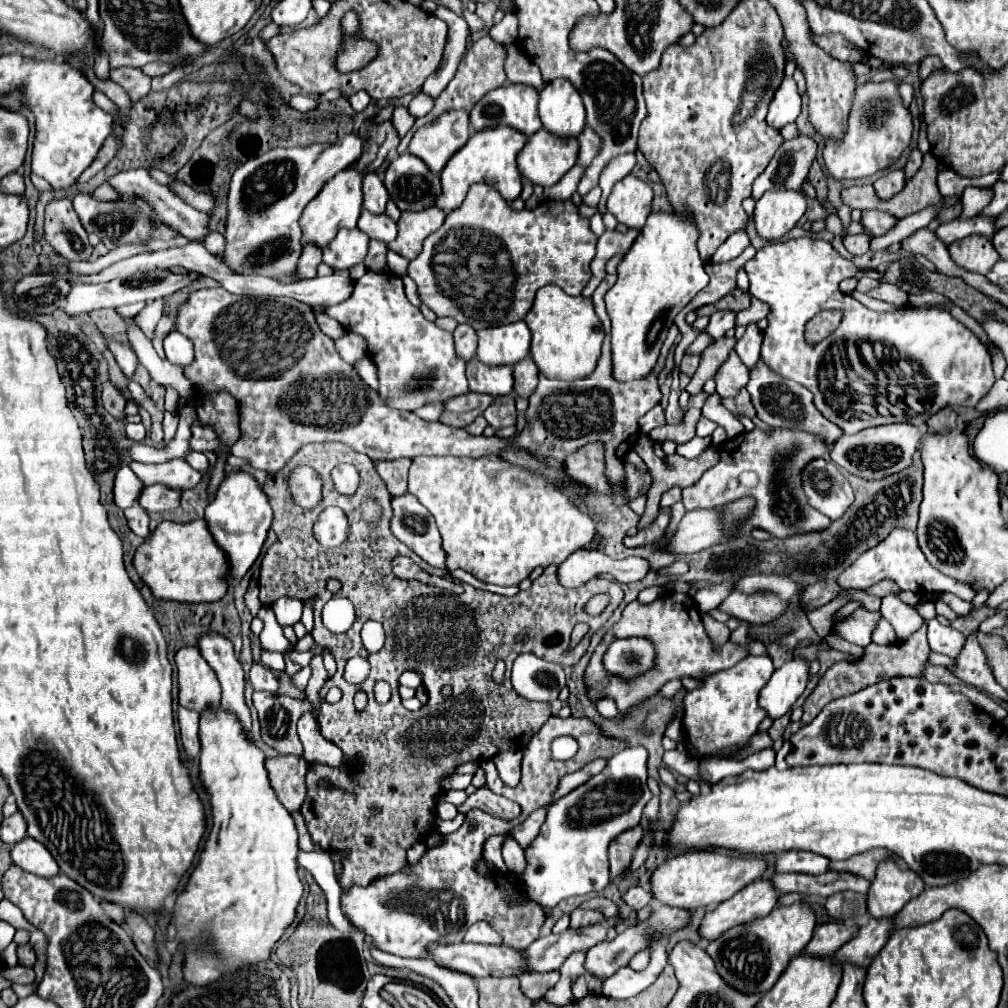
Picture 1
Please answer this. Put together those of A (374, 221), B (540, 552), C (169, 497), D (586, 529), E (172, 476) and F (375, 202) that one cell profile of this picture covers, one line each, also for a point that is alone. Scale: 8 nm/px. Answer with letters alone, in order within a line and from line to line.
A
B D
C
E
F

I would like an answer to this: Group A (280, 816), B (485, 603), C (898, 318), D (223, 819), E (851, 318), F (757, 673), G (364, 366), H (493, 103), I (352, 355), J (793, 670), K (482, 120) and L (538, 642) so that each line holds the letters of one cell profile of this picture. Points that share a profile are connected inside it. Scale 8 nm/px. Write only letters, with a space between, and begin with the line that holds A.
A D
B L
C E
F
G
H K
I
J

